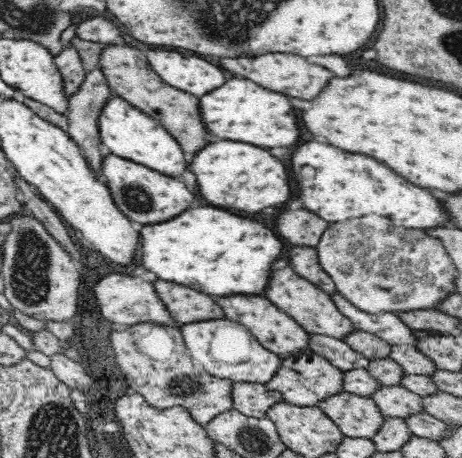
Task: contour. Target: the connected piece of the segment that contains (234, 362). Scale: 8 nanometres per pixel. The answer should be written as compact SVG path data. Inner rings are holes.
M227 318L183 324L181 333L191 357L200 367L215 377L232 382L266 384L284 360L279 354L265 349L247 327Z

